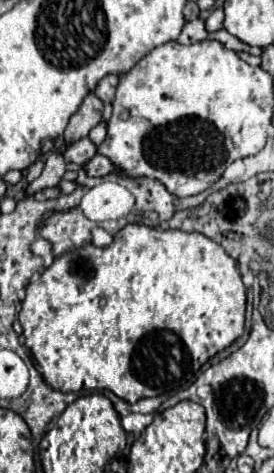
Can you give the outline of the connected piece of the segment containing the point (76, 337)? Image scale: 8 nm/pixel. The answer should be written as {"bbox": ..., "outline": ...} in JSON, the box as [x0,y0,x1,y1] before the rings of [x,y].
{"bbox":[20,223,246,403],"outline":[[[130,223],[124,229],[120,229],[114,237],[114,241],[108,247],[96,247],[96,245],[84,245],[70,253],[62,253],[54,259],[54,263],[44,269],[44,273],[28,283],[26,297],[20,305],[20,325],[24,335],[24,347],[32,353],[36,367],[42,375],[42,379],[56,391],[64,393],[78,393],[82,389],[86,391],[112,391],[126,403],[136,403],[142,397],[156,397],[164,393],[176,393],[180,389],[186,389],[194,379],[198,369],[214,357],[218,351],[226,349],[234,339],[238,339],[244,333],[244,309],[246,309],[246,289],[242,285],[240,273],[236,271],[236,261],[224,251],[222,245],[208,239],[202,233],[184,233],[180,229],[160,229],[160,227],[146,227],[140,223]]]}

